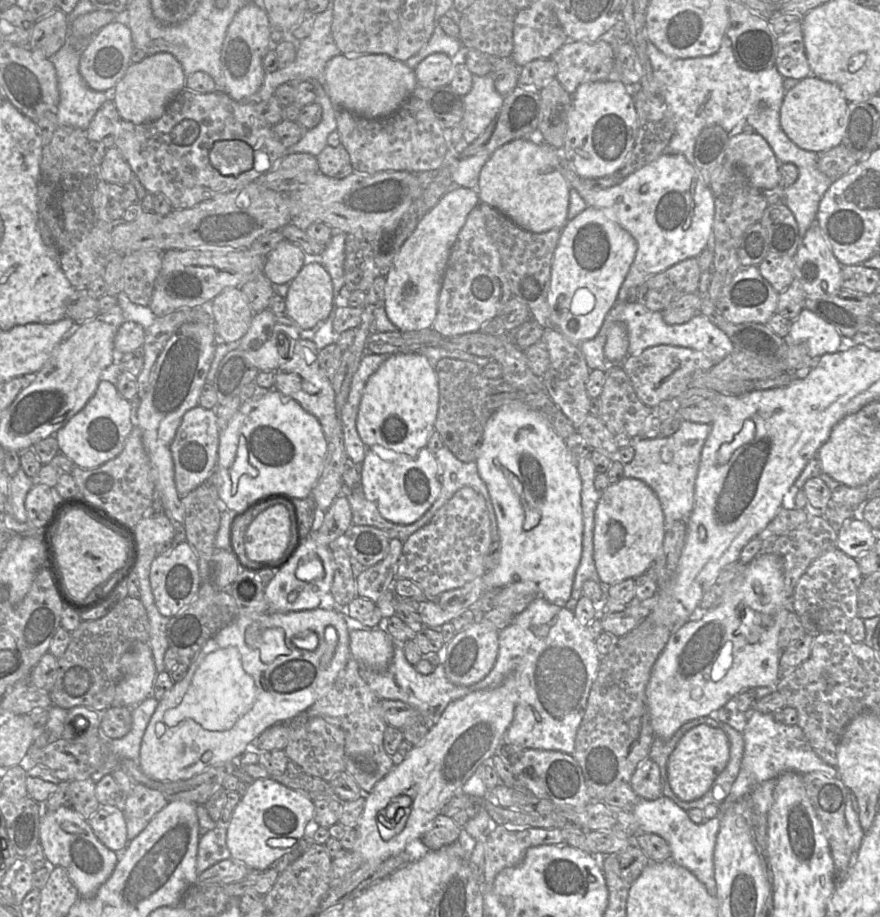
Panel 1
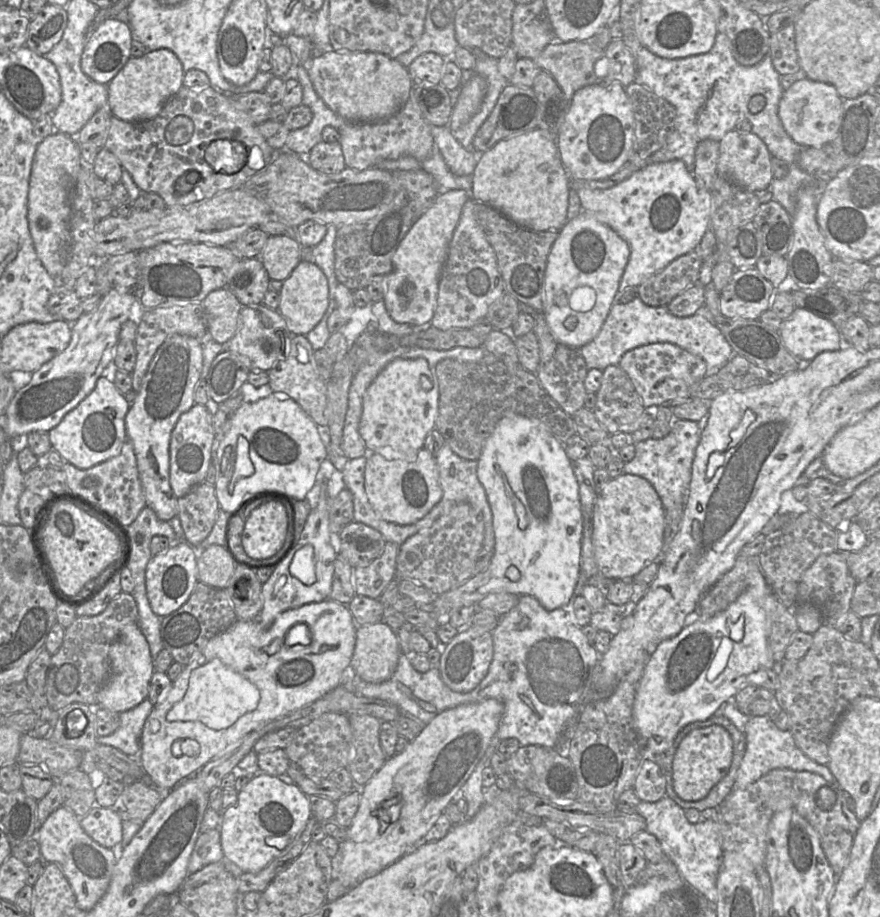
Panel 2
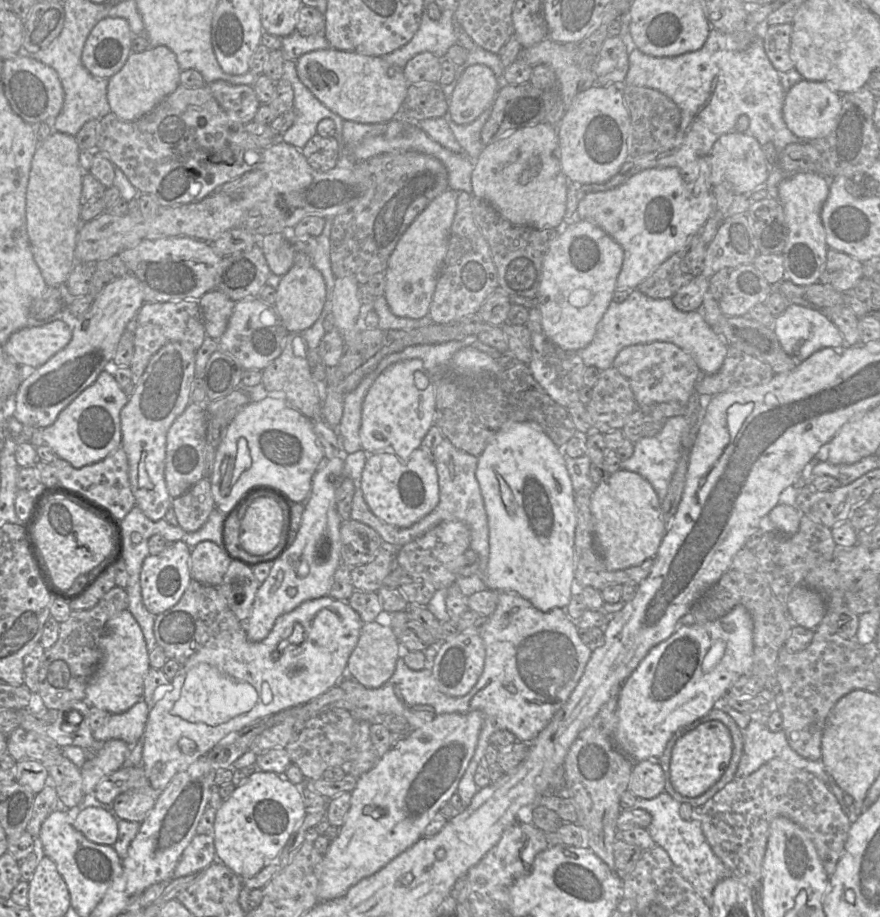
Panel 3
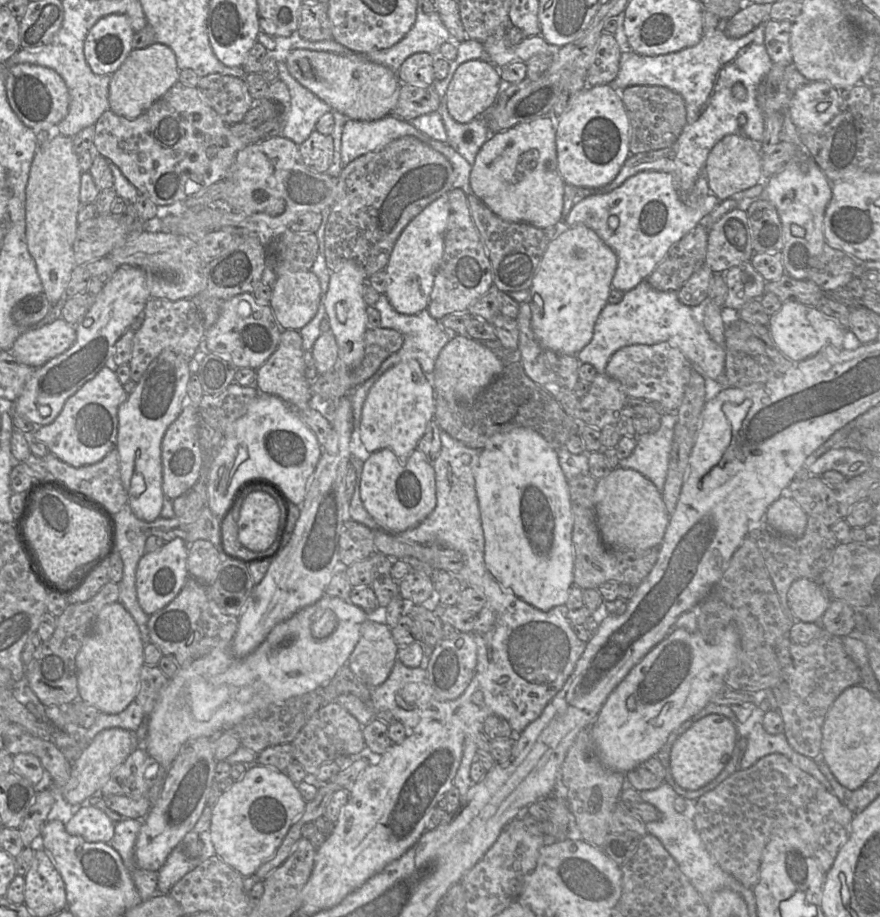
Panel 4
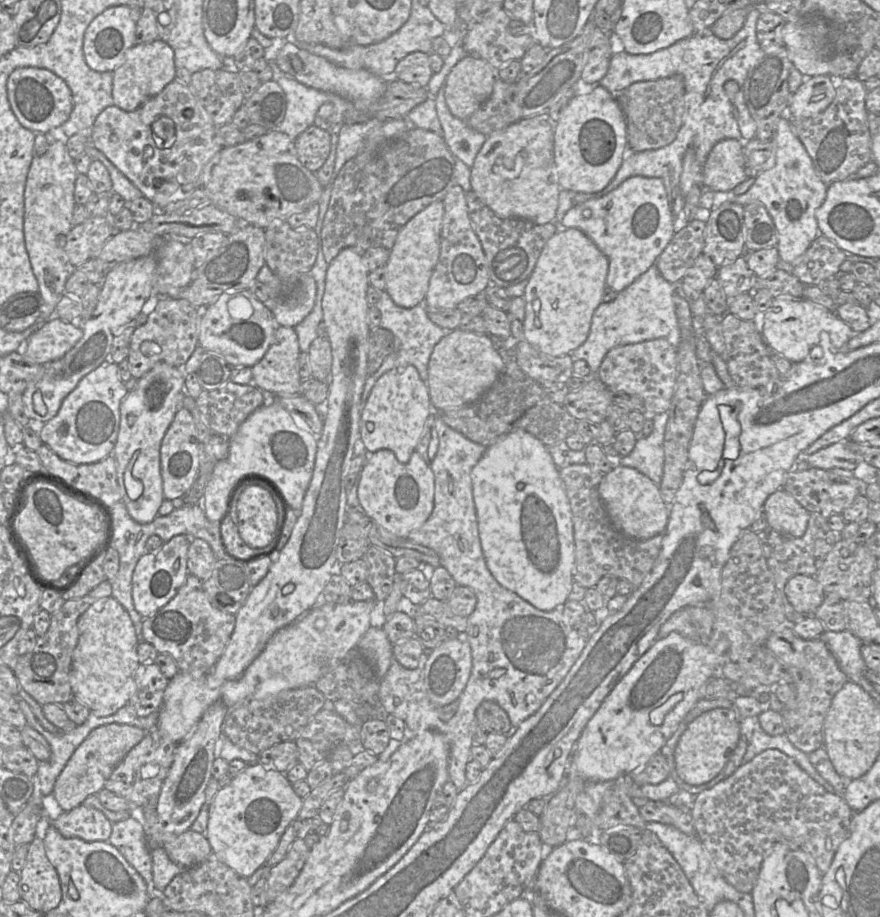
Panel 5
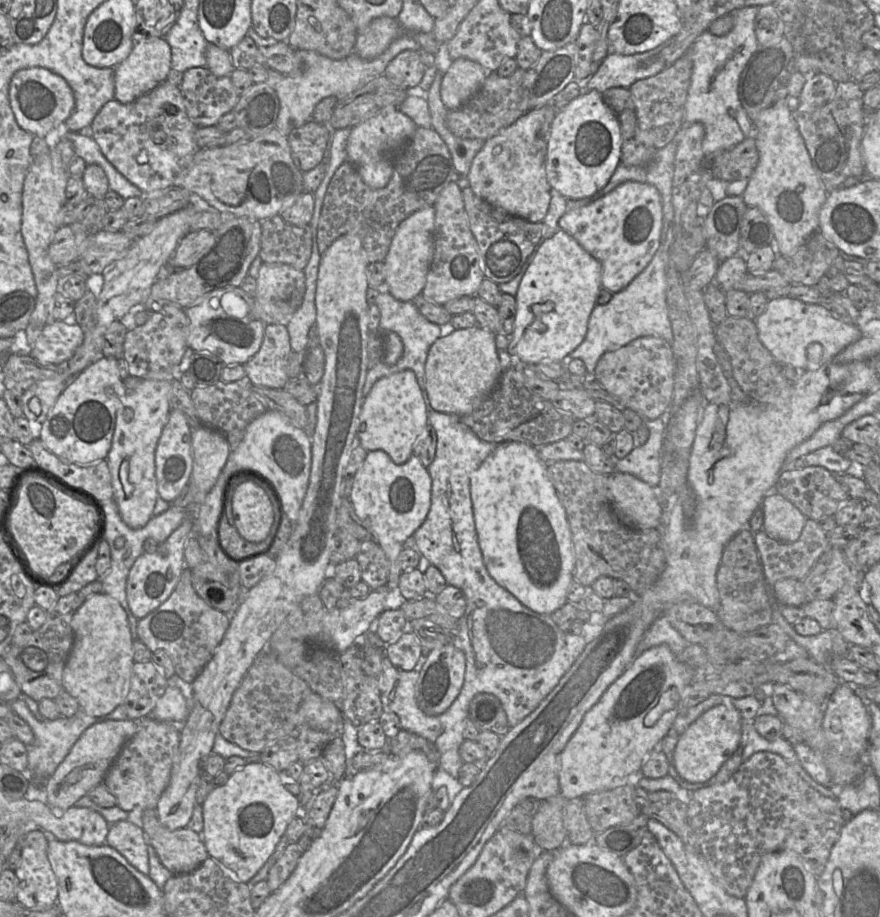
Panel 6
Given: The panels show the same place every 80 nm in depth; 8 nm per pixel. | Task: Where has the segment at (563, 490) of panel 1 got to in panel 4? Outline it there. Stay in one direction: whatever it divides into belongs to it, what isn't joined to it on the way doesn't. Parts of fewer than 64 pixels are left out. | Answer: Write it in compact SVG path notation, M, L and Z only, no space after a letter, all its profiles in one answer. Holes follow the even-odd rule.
M518 427L507 432L493 435L480 451L477 466L474 471L475 488L481 515L481 524L484 533L484 562L487 570L494 576L499 584L510 590L520 599L531 606L548 612L556 606L564 605L569 597L570 588L574 585L574 548L572 542L573 513L570 501L568 480L565 477L556 449L554 449L539 433L531 428Z

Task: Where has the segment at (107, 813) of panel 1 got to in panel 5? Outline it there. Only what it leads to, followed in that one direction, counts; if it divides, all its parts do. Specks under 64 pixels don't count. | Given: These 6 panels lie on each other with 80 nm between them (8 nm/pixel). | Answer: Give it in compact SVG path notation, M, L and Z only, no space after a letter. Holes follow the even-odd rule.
M81 804L64 812L50 825L66 838L77 837L92 842L108 841L113 823L96 808Z

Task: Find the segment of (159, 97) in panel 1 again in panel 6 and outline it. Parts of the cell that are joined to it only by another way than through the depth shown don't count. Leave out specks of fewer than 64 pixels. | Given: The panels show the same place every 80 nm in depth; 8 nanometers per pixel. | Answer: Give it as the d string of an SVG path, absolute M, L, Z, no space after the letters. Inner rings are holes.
M163 38L135 42L130 54L115 67L114 99L127 104L166 81L171 67L171 47Z

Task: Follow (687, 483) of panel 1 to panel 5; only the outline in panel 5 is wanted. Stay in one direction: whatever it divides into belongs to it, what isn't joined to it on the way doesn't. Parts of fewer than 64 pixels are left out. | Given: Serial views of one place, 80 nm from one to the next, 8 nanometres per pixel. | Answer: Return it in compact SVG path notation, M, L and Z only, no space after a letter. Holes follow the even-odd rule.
M668 413L653 417L653 431L648 437L637 440L632 452L619 459L620 466L634 468L659 485L664 466L664 434L668 422Z

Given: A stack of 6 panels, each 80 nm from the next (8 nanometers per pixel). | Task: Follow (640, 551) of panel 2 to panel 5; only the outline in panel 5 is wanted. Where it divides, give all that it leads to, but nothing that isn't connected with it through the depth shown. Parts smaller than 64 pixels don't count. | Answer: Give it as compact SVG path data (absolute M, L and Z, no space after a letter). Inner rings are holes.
M627 466L615 467L603 475L599 495L613 526L624 536L642 541L665 531L669 506L661 497L659 485L638 470Z

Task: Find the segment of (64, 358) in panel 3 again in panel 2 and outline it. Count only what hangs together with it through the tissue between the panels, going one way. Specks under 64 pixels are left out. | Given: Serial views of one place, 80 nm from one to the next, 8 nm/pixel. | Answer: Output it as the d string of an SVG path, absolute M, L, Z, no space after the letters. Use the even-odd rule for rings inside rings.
M113 288L102 297L95 311L79 317L72 326L68 346L33 372L30 382L18 389L10 401L1 419L1 426L8 438L30 432L48 433L92 392L104 368L113 362L121 326L128 320L130 307L136 299L133 291Z

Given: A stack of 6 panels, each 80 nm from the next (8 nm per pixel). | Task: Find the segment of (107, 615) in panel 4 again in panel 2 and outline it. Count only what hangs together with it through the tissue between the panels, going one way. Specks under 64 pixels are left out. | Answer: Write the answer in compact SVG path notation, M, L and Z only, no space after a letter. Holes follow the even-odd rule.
M137 623L122 628L109 649L109 659L110 677L97 695L97 707L122 713L148 698L150 680L155 671L148 642Z

